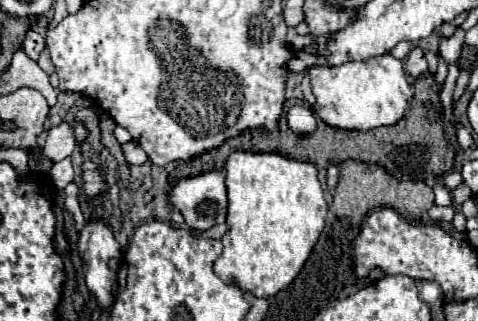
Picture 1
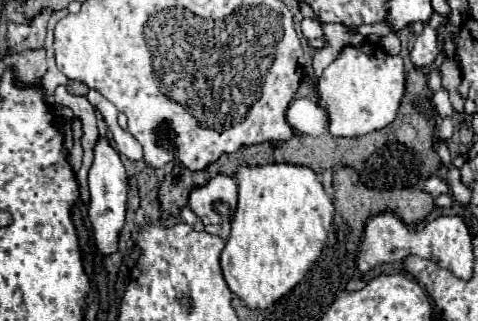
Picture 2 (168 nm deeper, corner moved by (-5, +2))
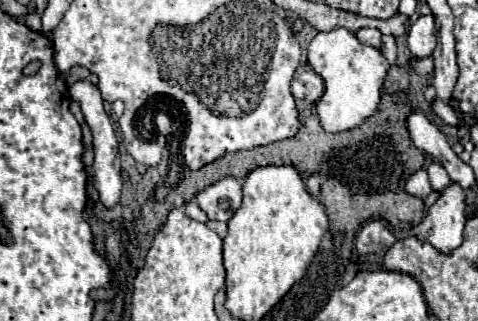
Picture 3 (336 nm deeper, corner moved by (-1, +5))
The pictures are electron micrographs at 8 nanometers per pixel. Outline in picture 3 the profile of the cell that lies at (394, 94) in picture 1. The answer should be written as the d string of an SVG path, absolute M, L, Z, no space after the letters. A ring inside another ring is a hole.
M346 28L320 32L308 46L308 64L324 80L324 94L316 102L320 124L326 132L342 132L358 128L374 112L378 112L380 92L390 68L390 62L378 48L360 44L360 40Z

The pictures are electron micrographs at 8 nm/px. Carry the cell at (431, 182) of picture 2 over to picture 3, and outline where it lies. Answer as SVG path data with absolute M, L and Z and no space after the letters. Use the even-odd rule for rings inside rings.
M418 170L408 182L406 182L406 192L412 194L412 196L420 196L420 198L426 198L430 192L432 192L432 186L430 186L430 180L428 180L428 174L426 170Z

